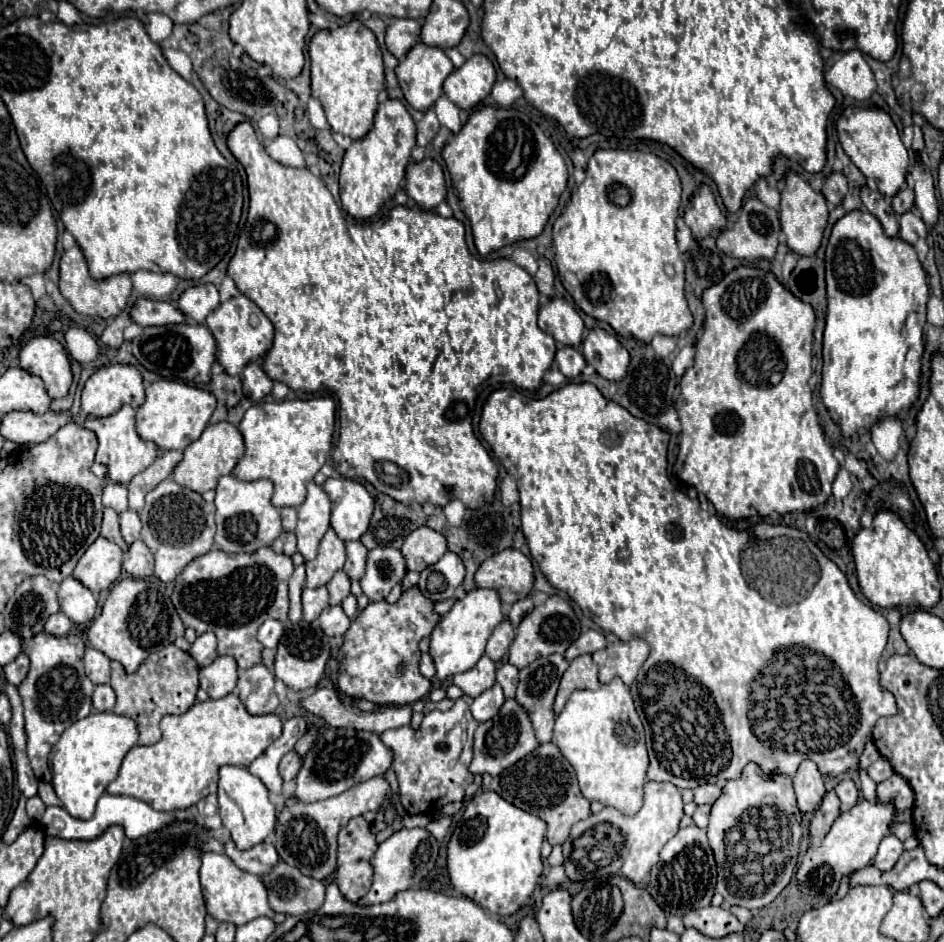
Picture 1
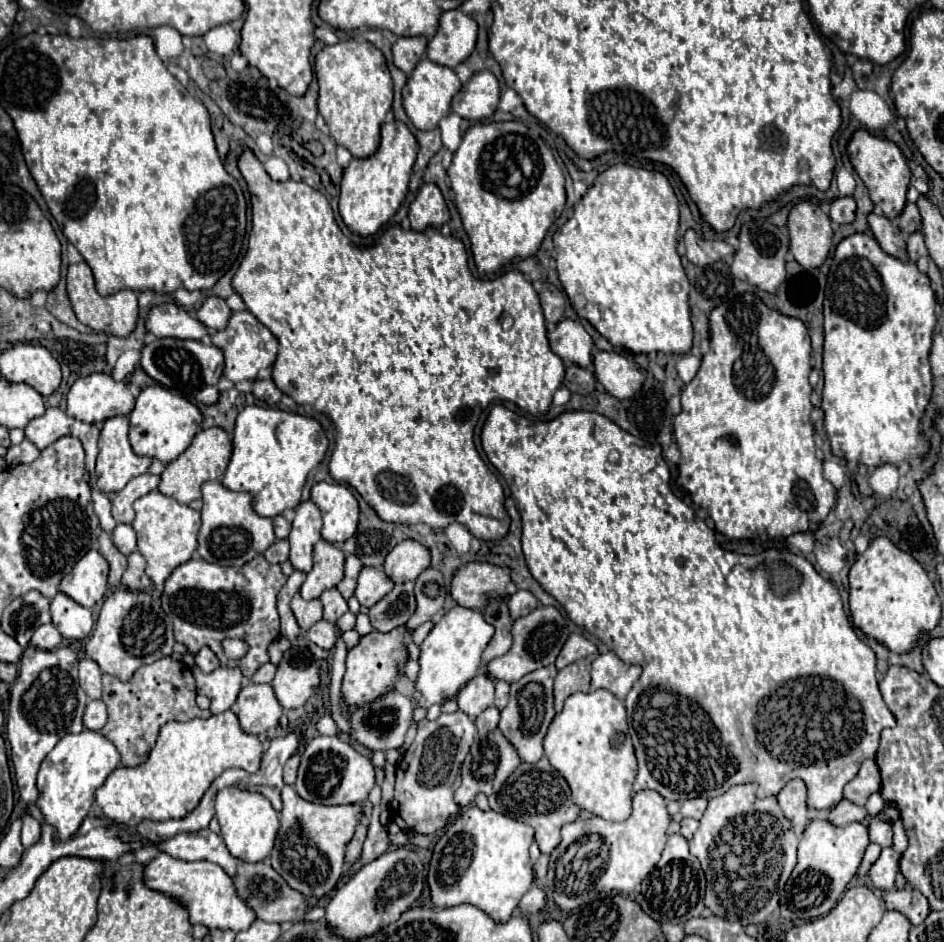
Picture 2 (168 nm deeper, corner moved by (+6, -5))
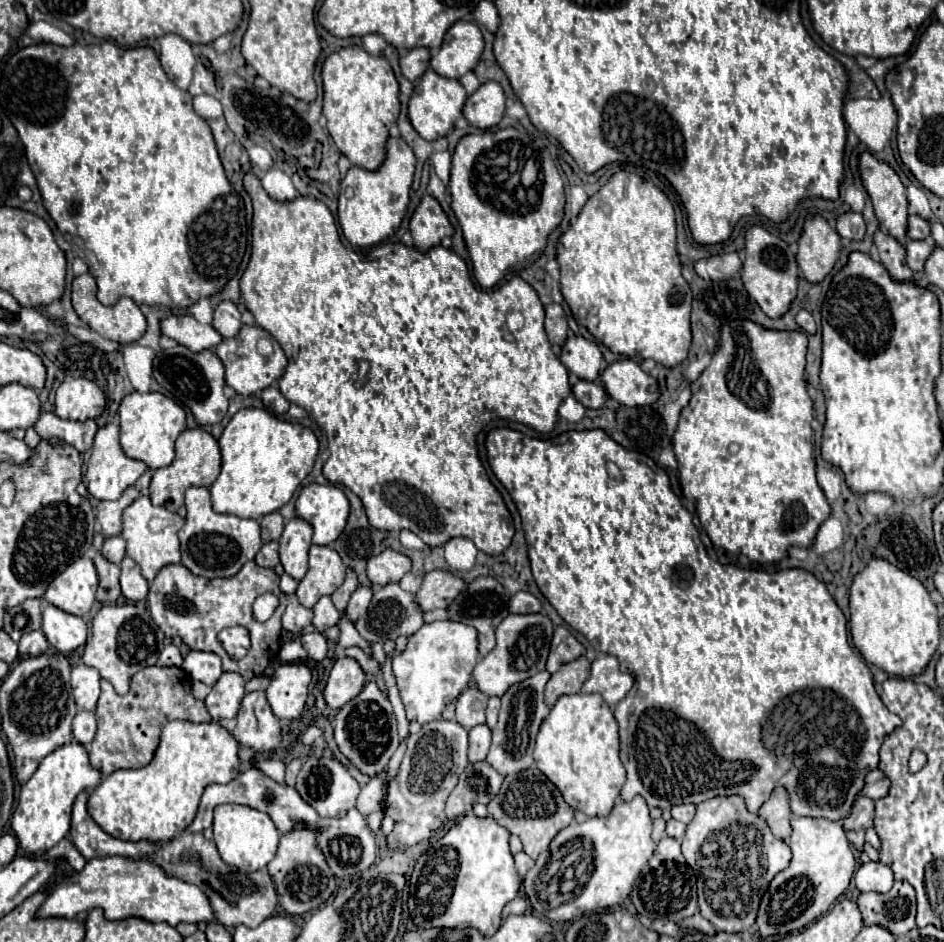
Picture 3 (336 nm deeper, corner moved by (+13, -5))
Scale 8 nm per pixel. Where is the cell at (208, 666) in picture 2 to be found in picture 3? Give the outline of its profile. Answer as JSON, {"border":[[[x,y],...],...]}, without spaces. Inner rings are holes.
{"border":[[[191,650],[185,656],[185,662],[181,666],[193,680],[199,680],[207,686],[213,686],[223,670],[221,670],[221,658],[213,652],[199,652],[199,650]]]}

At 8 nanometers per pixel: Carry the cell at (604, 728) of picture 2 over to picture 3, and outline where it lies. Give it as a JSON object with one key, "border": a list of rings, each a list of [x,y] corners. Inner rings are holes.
{"border":[[[565,694],[539,728],[533,760],[559,786],[565,802],[587,816],[607,816],[625,782],[619,760],[619,734],[611,708],[599,694]]]}

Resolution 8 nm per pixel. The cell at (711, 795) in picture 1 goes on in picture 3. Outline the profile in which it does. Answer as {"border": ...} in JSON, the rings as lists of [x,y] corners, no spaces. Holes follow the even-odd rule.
{"border":[[[679,804],[679,806],[675,806],[671,810],[671,814],[673,814],[675,820],[679,820],[683,824],[689,824],[693,820],[693,816],[695,816],[695,806],[693,804]]]}

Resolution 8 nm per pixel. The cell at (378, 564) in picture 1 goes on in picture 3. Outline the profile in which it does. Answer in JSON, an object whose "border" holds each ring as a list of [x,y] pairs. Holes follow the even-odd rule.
{"border":[[[359,586],[359,588],[353,592],[353,596],[351,596],[351,600],[349,600],[349,606],[347,606],[347,610],[345,610],[347,618],[349,618],[353,624],[367,612],[367,606],[369,606],[369,602],[371,602],[371,596],[373,596],[373,592],[371,592],[371,588],[367,588],[367,586]]]}

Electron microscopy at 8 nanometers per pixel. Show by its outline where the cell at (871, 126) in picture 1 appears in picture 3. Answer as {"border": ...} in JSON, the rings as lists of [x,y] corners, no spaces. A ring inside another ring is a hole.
{"border":[[[873,154],[859,156],[863,186],[869,192],[877,220],[901,244],[907,242],[907,196],[899,176]]]}

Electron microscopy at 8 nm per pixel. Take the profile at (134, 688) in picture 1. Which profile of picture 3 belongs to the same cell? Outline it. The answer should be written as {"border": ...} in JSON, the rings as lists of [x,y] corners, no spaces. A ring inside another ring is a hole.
{"border":[[[147,666],[131,680],[131,690],[119,696],[107,680],[101,680],[101,698],[97,702],[97,734],[89,748],[91,766],[109,776],[119,768],[143,768],[153,760],[159,746],[161,728],[169,720],[189,720],[195,724],[209,722],[205,702],[197,702],[191,694],[191,678],[181,668]]]}

